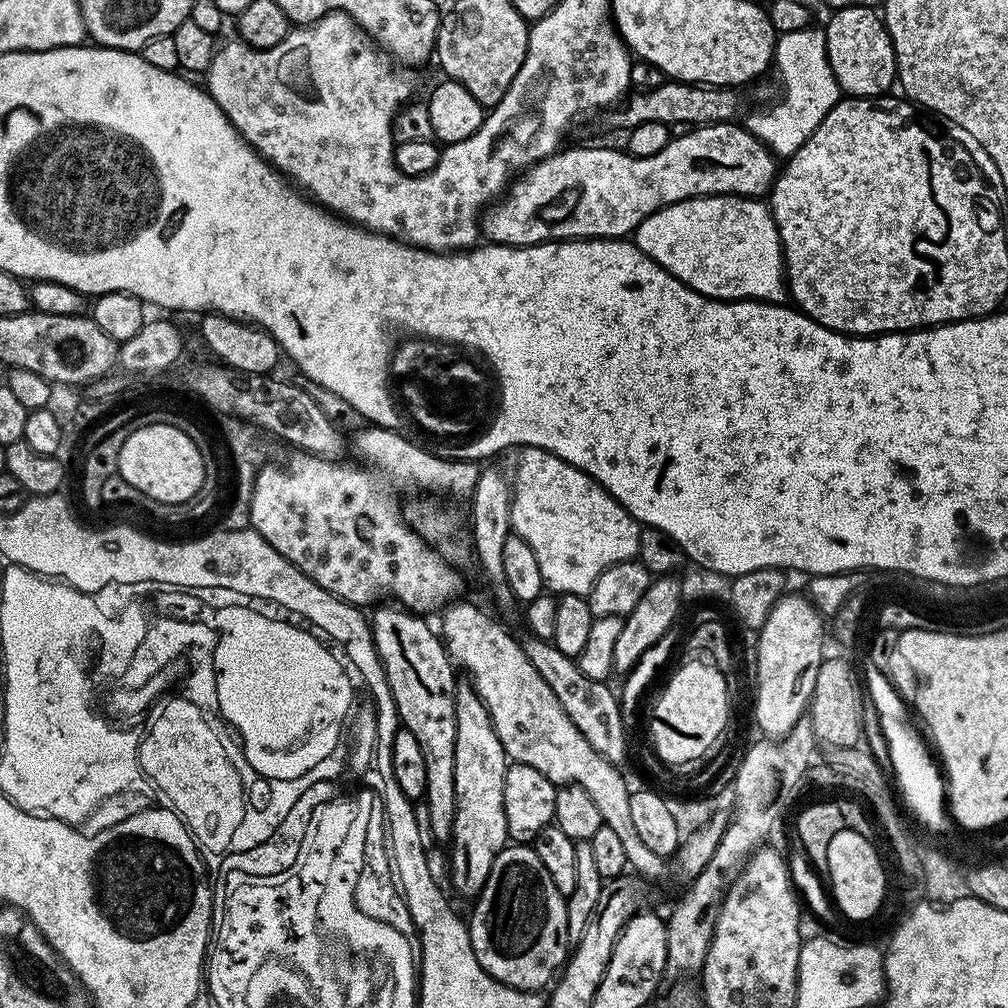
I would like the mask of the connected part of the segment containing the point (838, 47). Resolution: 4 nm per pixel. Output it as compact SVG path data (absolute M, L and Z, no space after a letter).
M837 8L831 13L828 26L823 29L829 64L841 93L854 96L883 96L891 84L897 83L896 55L888 28L872 8Z

